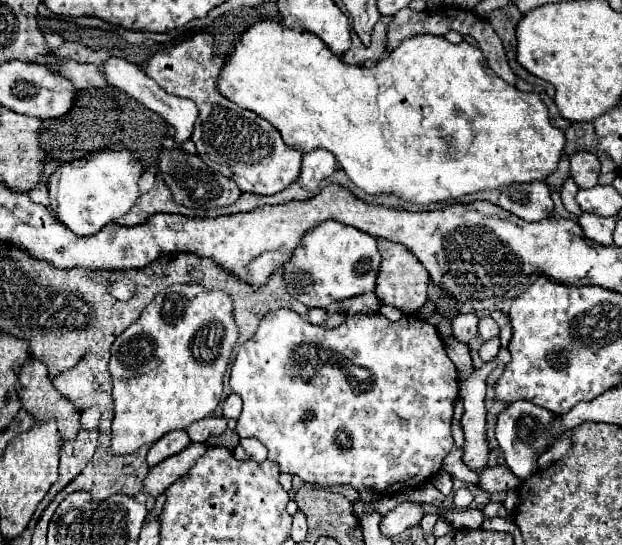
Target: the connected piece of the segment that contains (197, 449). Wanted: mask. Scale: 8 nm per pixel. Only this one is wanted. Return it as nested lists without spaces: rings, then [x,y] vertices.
[[[192,443],[192,447],[186,447],[186,451],[180,451],[180,455],[172,455],[172,459],[164,459],[164,463],[150,467],[148,475],[144,477],[144,493],[160,497],[178,477],[186,475],[186,471],[192,467],[192,463],[196,463],[200,455],[204,455],[204,451],[204,443]]]

